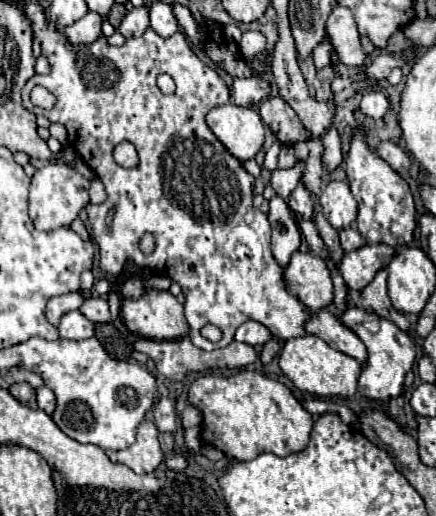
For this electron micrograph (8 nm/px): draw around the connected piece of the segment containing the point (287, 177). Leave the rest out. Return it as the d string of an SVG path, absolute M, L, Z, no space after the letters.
M296 164L294 168L288 168L288 170L274 170L272 172L272 188L276 190L278 196L282 196L284 200L288 200L290 192L298 186L300 182L300 176L302 176L302 164Z

